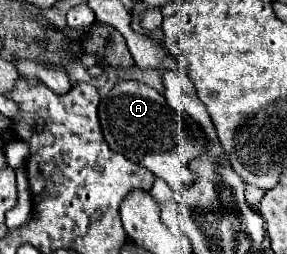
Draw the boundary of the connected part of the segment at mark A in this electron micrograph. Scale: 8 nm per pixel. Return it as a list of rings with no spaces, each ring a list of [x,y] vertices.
[[[120,82],[98,106],[98,118],[102,124],[104,140],[114,152],[124,154],[128,160],[142,164],[154,176],[166,180],[176,192],[196,182],[190,170],[190,162],[206,154],[208,138],[202,126],[188,114],[170,108],[164,94],[142,82]]]

